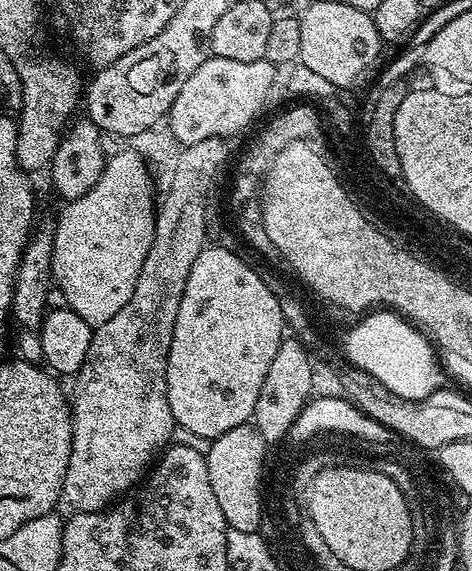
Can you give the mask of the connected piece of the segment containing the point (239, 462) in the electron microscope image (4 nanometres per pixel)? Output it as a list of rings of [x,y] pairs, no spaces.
[[[252,424],[230,428],[230,432],[222,432],[222,436],[211,439],[206,455],[210,472],[210,488],[214,488],[214,497],[222,508],[222,516],[226,516],[229,530],[254,534],[261,529],[255,522],[260,508],[256,488],[260,460],[269,448],[269,443],[262,440],[262,436]]]

